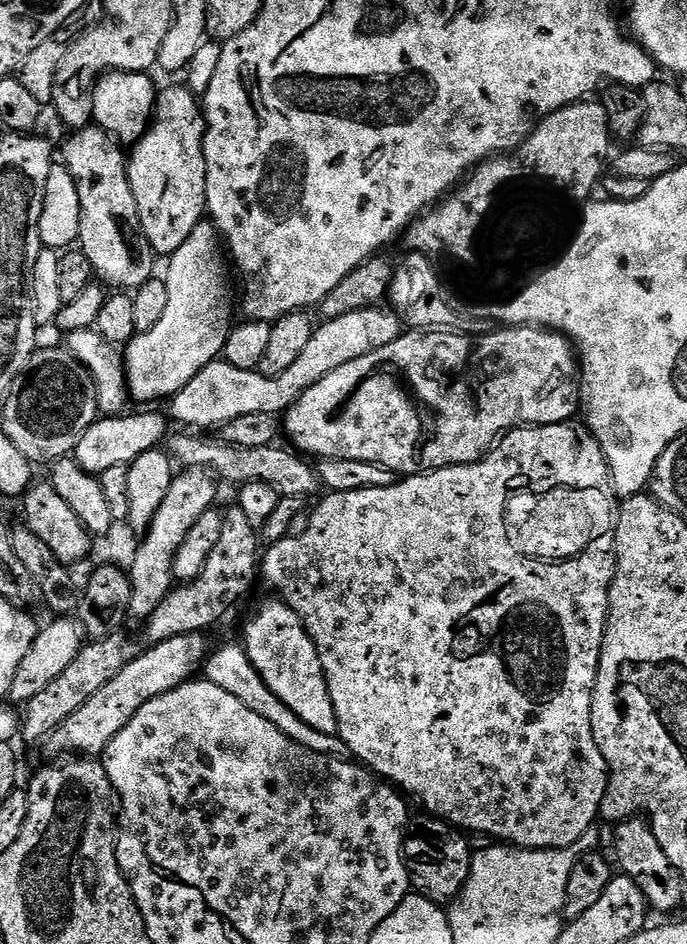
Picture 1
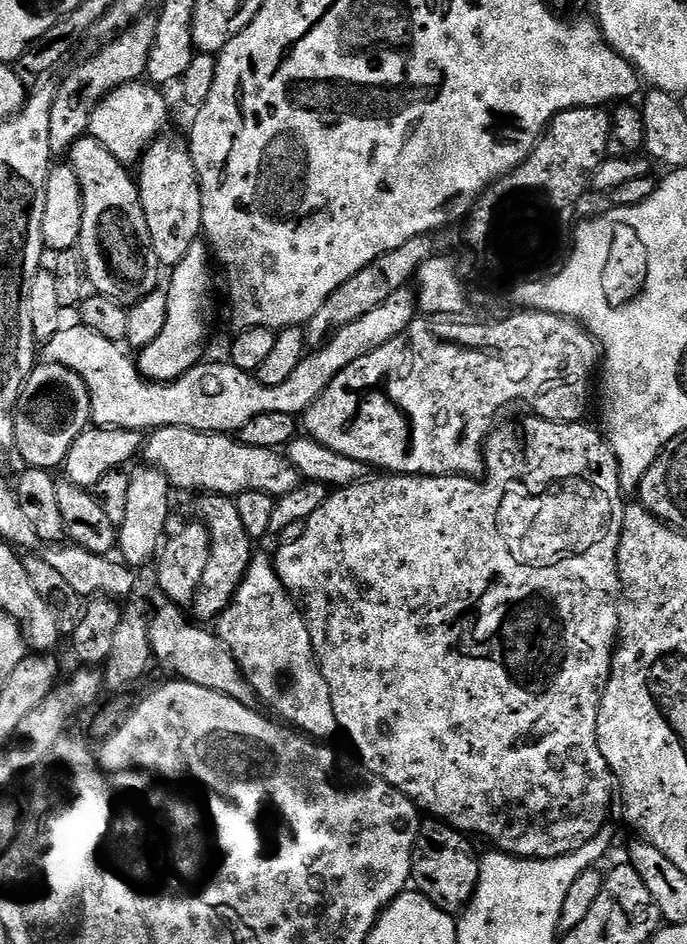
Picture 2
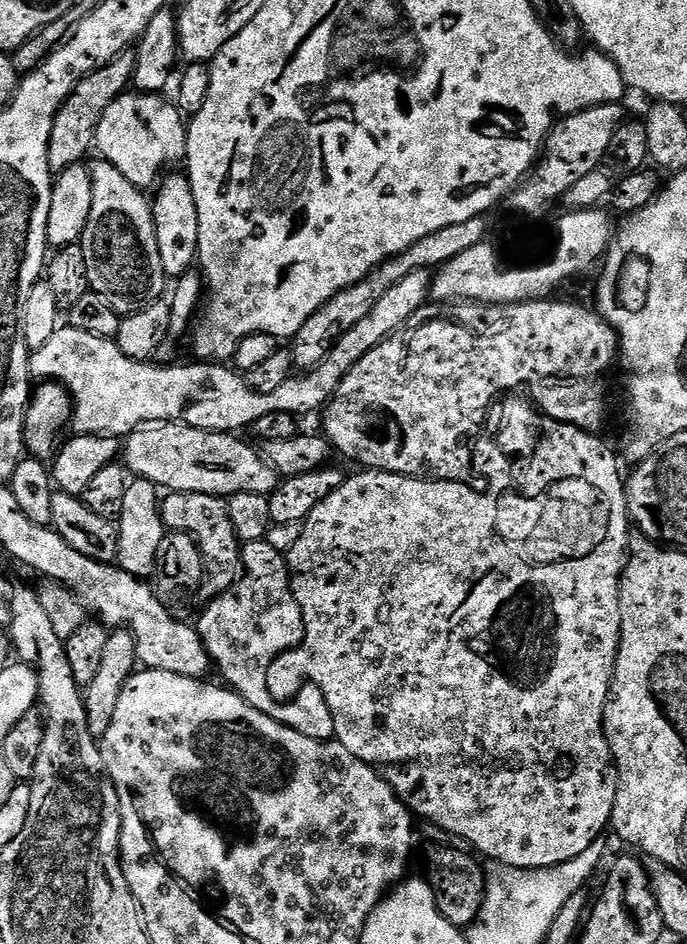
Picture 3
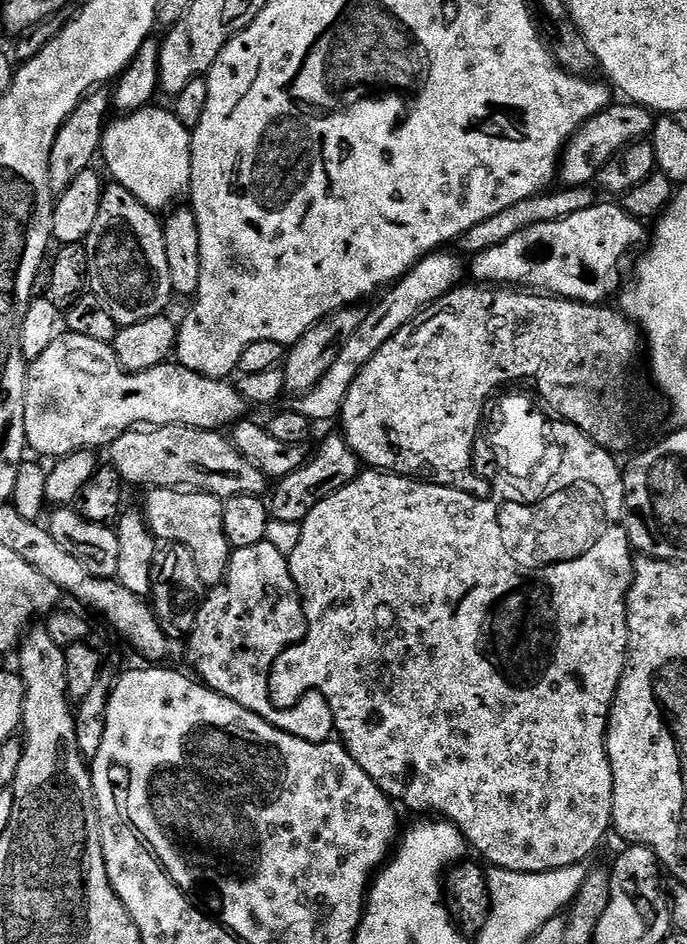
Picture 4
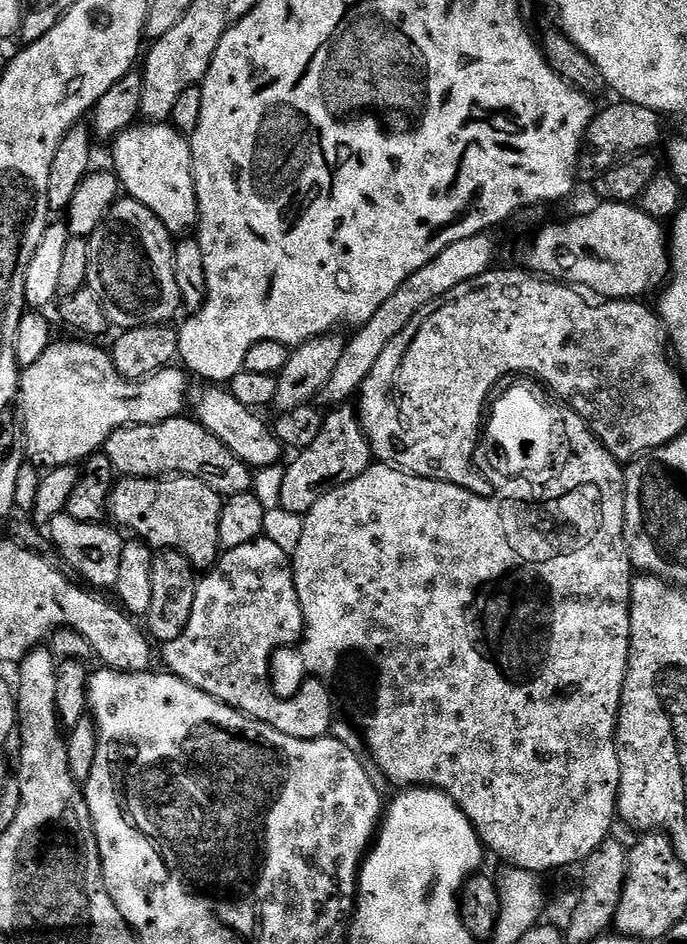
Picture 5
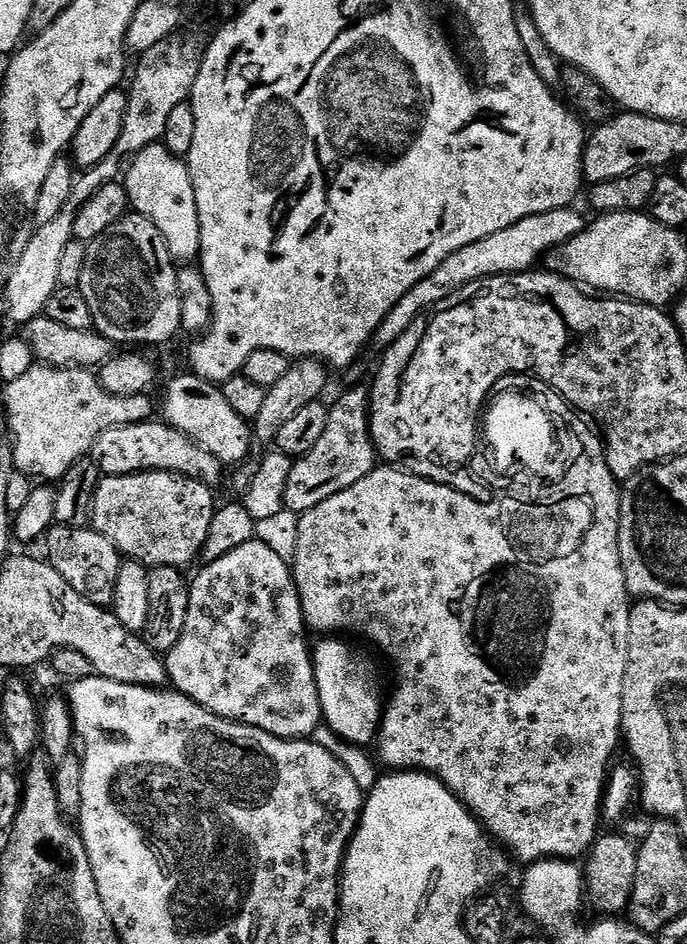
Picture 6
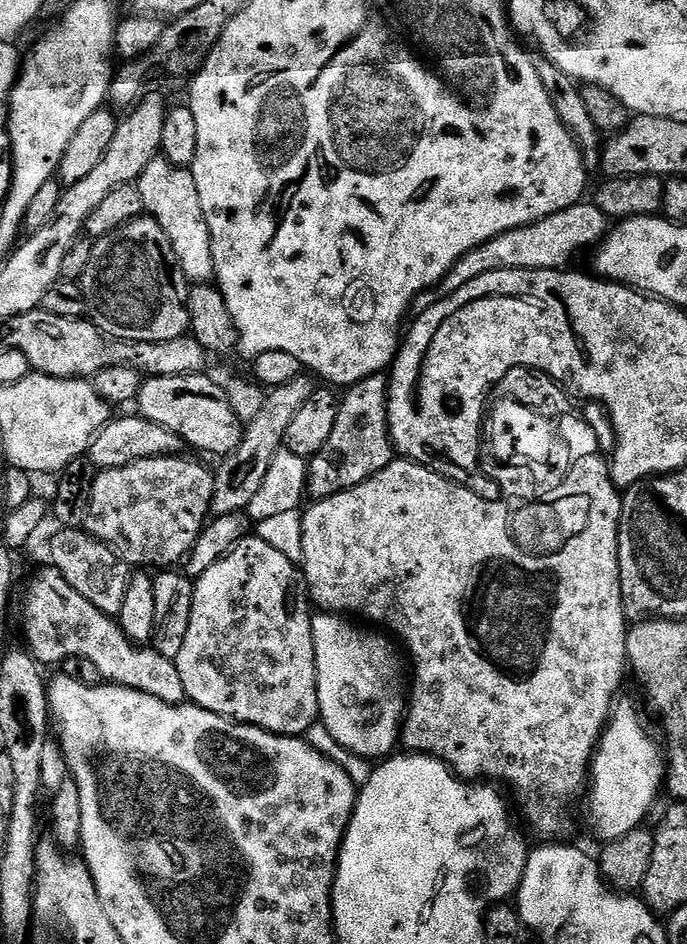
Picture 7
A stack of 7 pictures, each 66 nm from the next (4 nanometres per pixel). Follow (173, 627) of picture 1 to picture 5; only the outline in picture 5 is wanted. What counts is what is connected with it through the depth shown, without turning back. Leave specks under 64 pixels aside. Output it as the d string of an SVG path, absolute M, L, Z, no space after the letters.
M120 478L112 489L108 516L113 525L119 526L125 533L132 532L128 534L135 539L149 546L181 552L193 568L207 570L214 567L222 555L218 522L223 509L221 496L198 478Z

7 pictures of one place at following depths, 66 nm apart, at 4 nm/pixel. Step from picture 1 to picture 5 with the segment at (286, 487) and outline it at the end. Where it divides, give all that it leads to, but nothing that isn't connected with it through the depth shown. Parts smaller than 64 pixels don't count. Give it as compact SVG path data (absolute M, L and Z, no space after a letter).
M181 414L163 420L157 424L134 424L131 428L120 428L105 442L102 455L110 458L112 469L124 478L163 478L165 476L189 476L206 482L221 498L237 496L243 492L253 491L253 469L243 464L233 452L219 444L205 428L201 428L195 419Z

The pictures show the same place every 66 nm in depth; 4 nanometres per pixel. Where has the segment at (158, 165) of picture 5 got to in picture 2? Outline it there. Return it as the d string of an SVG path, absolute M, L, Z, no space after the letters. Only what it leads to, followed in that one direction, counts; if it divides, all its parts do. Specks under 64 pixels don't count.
M143 79L118 86L118 90L106 94L106 98L102 98L94 110L88 135L102 142L102 146L106 146L106 150L110 150L118 162L135 165L149 144L167 129L164 127L168 124L168 100L160 92L163 91L157 85Z

